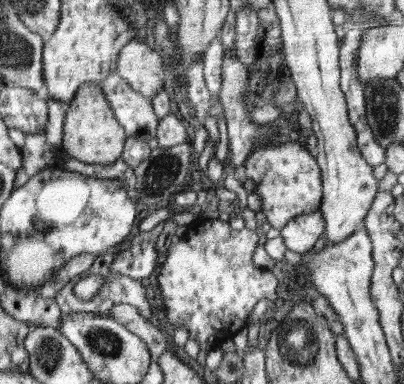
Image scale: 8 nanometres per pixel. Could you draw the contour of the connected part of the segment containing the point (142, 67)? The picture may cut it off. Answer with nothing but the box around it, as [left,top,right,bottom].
[117,37,165,100]

